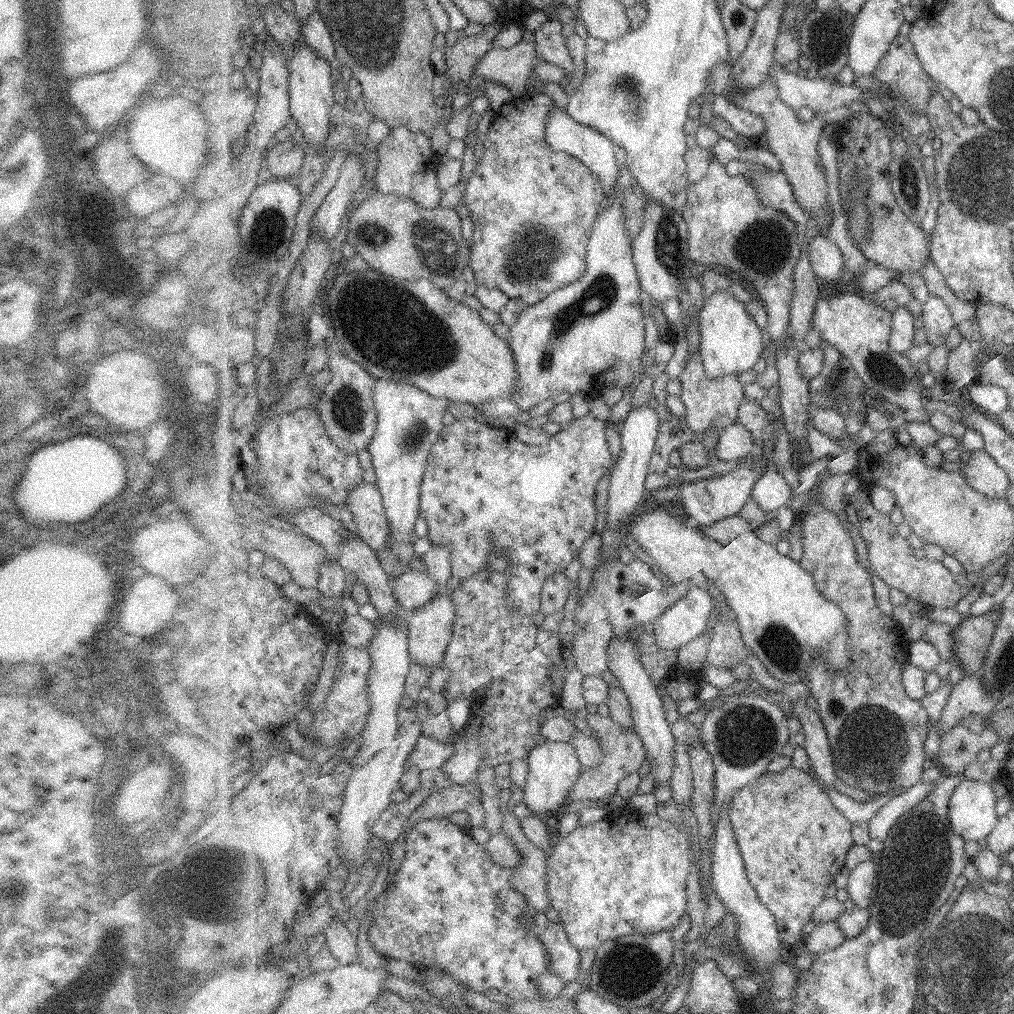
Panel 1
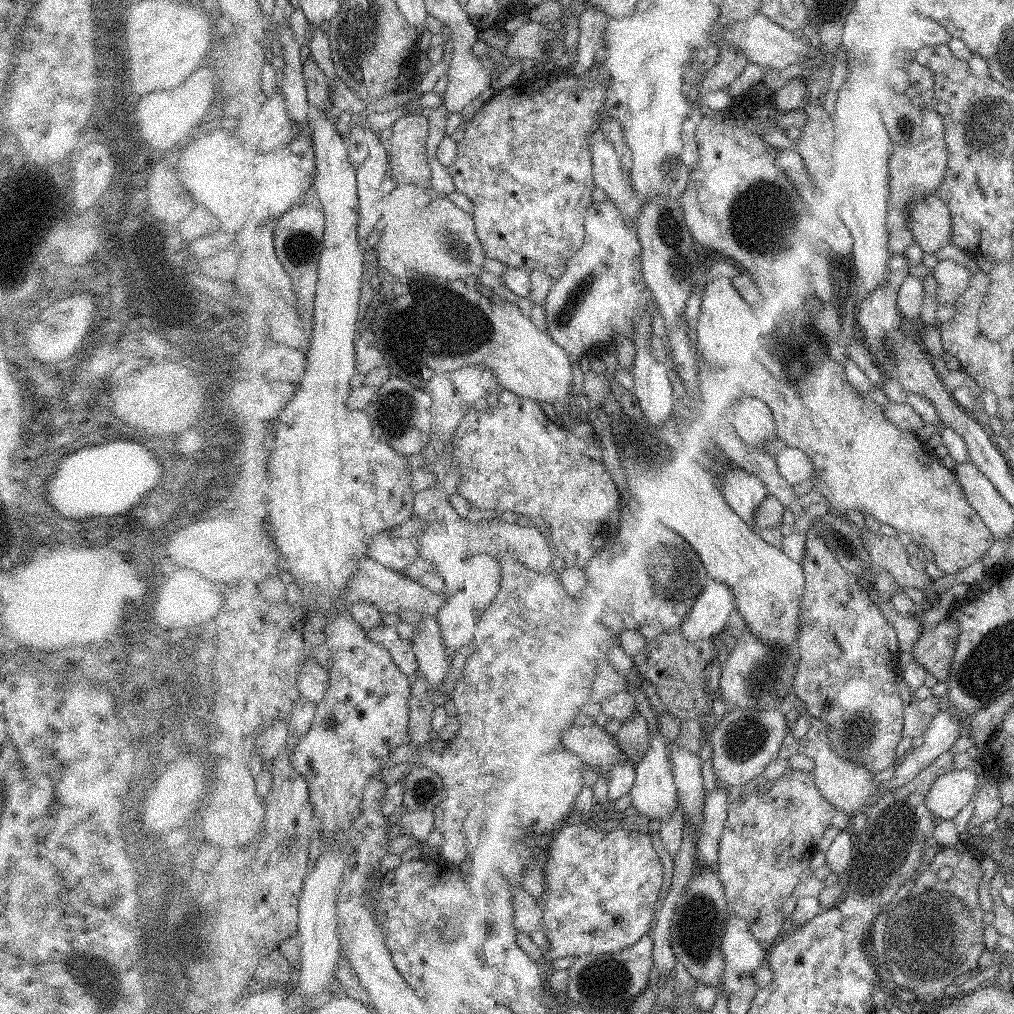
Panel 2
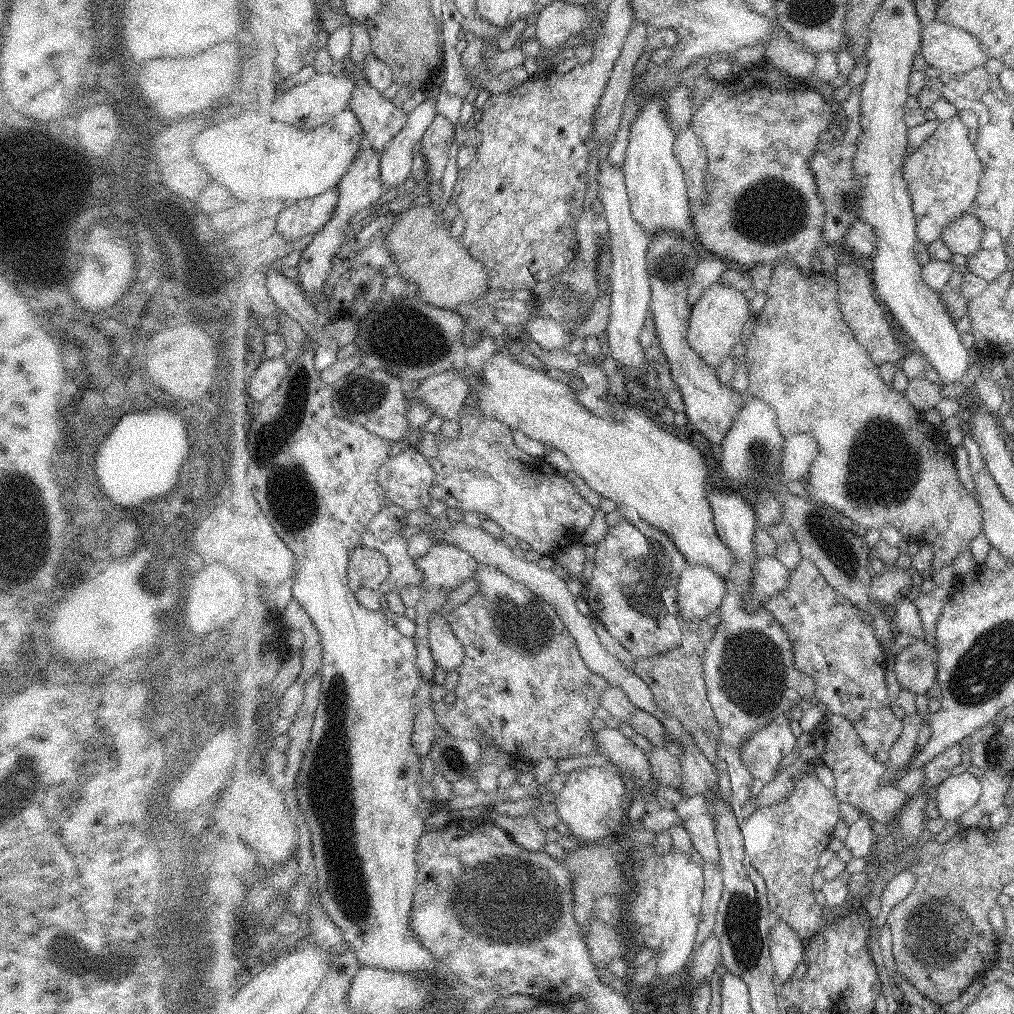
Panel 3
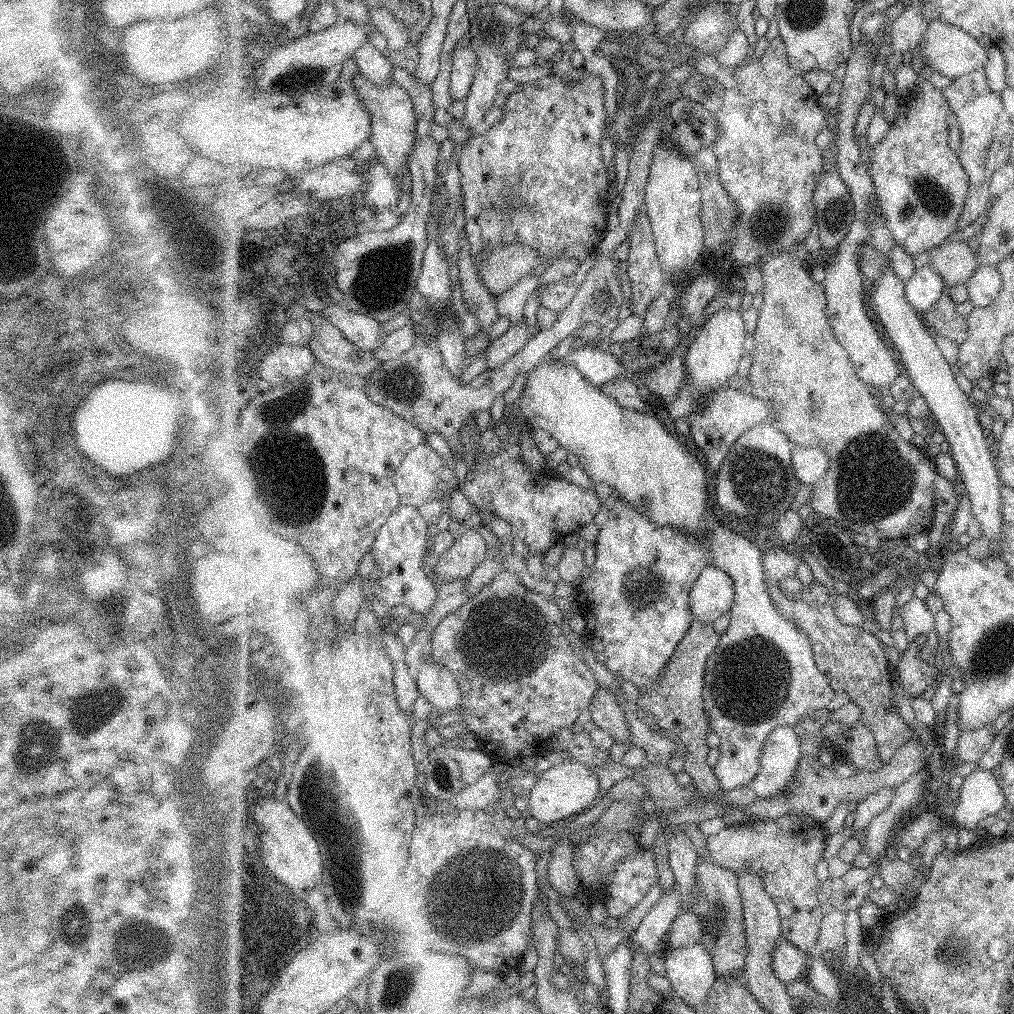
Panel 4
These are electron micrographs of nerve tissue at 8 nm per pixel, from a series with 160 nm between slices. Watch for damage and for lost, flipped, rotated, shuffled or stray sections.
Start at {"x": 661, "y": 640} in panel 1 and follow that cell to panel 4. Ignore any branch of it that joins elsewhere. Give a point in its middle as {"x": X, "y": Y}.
{"x": 714, "y": 595}

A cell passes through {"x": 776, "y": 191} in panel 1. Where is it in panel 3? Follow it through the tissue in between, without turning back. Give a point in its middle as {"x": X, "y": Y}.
{"x": 834, "y": 167}

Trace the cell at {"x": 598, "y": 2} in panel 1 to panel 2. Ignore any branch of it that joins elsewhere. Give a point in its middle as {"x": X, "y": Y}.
{"x": 619, "y": 2}

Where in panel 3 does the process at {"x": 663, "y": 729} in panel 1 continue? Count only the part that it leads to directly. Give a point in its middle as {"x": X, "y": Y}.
{"x": 698, "y": 823}

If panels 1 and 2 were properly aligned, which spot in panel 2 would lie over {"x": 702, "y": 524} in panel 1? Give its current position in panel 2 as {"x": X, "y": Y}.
{"x": 727, "y": 502}

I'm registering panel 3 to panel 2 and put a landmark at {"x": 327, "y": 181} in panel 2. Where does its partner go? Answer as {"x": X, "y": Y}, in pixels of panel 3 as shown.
{"x": 343, "y": 167}

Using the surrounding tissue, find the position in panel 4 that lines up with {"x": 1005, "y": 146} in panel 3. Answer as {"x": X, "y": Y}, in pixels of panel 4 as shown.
{"x": 985, "y": 152}

